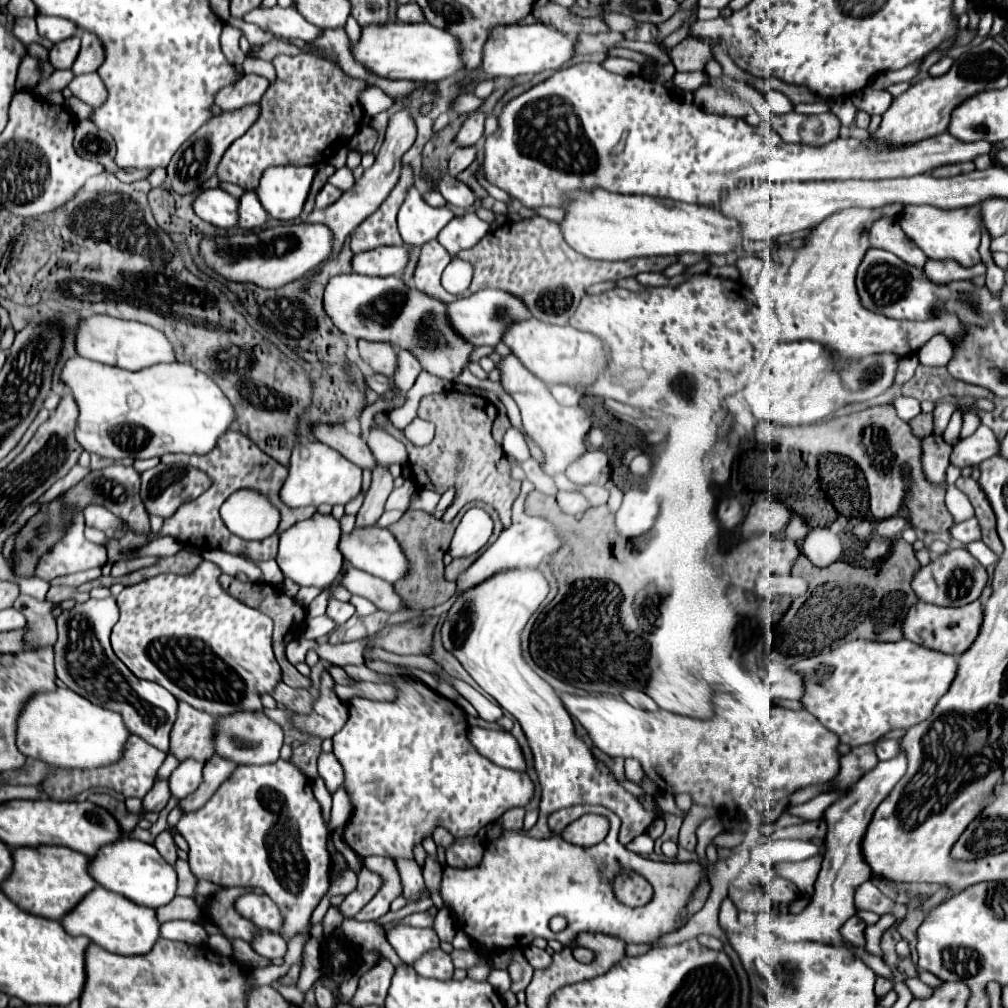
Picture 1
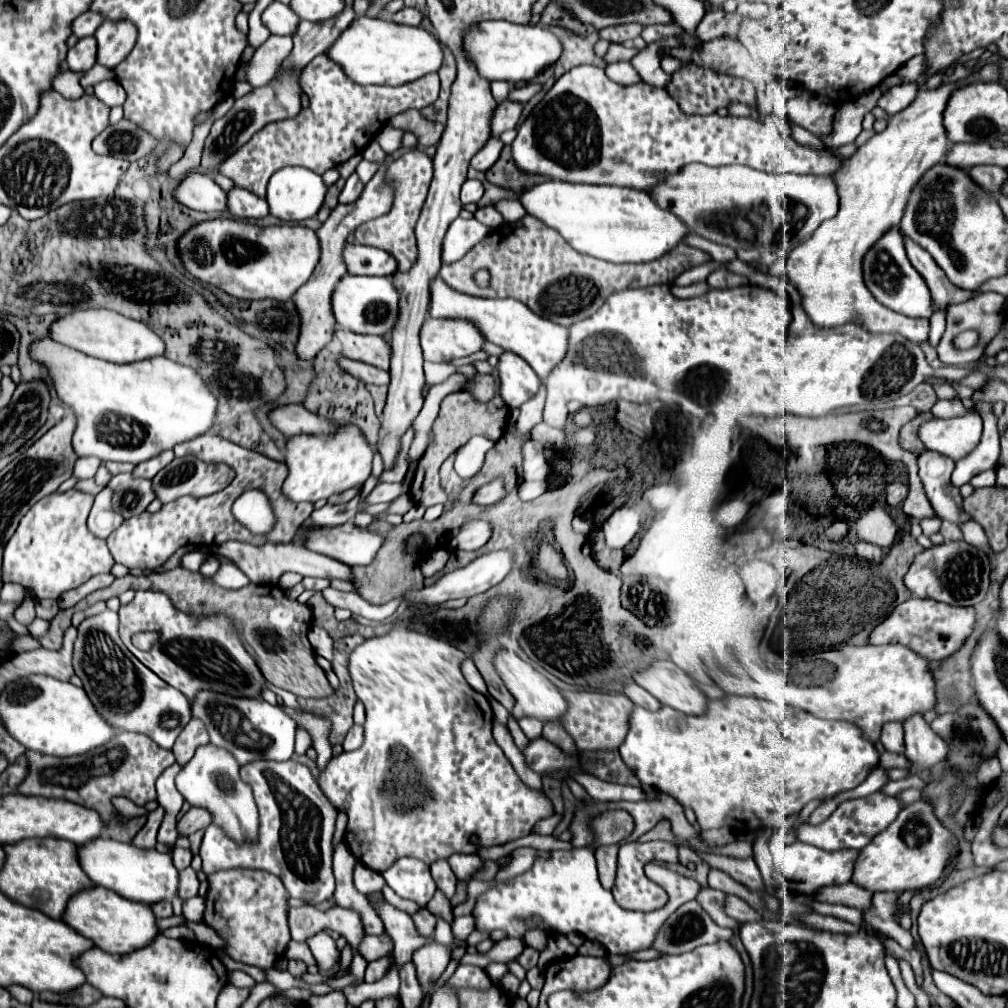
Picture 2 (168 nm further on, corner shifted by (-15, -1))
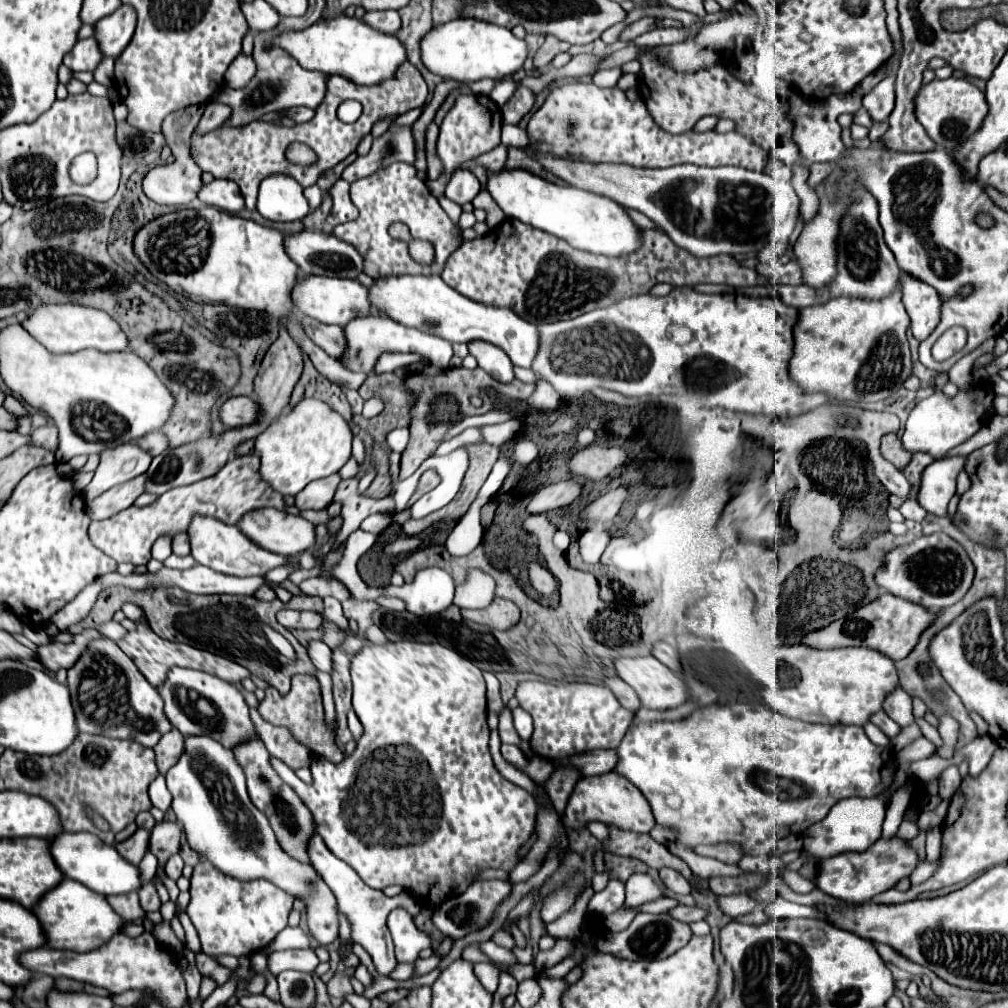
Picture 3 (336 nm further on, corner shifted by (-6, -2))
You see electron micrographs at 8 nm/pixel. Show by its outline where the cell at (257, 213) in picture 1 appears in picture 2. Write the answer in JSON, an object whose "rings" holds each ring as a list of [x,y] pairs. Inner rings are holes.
{"rings":[[[232,188],[228,192],[228,210],[232,216],[240,220],[250,220],[250,218],[266,218],[270,214],[266,198],[260,198],[248,190]]]}

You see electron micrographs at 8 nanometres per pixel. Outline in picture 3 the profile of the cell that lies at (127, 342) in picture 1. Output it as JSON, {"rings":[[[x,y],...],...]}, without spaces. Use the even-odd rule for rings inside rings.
{"rings":[[[41,305],[21,325],[51,353],[75,353],[89,347],[99,349],[103,353],[127,349],[127,337],[123,335],[121,327],[107,313],[83,305]]]}

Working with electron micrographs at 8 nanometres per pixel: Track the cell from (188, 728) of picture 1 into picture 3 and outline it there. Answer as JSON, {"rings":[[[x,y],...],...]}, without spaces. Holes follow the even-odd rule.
{"rings":[[[171,729],[153,747],[155,761],[157,761],[157,767],[159,767],[161,775],[165,775],[165,771],[169,771],[169,767],[173,767],[179,761],[181,753],[183,753],[183,739],[185,737],[177,729]]]}

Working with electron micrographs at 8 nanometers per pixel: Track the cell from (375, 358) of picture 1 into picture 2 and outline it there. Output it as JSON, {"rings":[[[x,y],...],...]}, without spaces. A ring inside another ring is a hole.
{"rings":[[[336,332],[334,336],[342,342],[344,346],[342,354],[346,358],[366,362],[382,370],[390,368],[392,346],[382,336],[362,336],[362,334],[352,334],[352,332]]]}

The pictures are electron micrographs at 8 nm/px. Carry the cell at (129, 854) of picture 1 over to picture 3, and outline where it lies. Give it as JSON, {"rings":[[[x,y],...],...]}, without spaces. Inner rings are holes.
{"rings":[[[59,833],[49,843],[49,851],[51,851],[51,857],[55,859],[55,865],[63,871],[65,877],[85,885],[95,893],[119,895],[119,893],[137,891],[141,887],[139,869],[127,863],[123,857],[119,857],[113,845],[105,845],[93,833]]]}

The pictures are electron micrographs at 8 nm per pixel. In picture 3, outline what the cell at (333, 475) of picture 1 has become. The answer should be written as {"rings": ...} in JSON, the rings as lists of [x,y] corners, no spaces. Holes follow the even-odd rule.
{"rings":[[[301,399],[287,415],[277,417],[267,431],[255,439],[261,459],[259,473],[281,495],[295,495],[307,483],[337,473],[351,455],[351,429],[347,421],[319,399]]]}

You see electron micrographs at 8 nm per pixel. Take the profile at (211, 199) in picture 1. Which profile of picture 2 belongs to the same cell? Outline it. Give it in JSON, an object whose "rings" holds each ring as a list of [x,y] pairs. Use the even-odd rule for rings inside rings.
{"rings":[[[188,174],[174,192],[176,200],[184,206],[200,212],[218,212],[228,214],[226,192],[204,174]]]}

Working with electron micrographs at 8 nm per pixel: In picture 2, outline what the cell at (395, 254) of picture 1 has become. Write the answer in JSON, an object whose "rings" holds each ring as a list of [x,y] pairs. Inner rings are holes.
{"rings":[[[348,244],[344,248],[344,260],[348,264],[350,274],[362,276],[388,276],[392,278],[398,270],[398,262],[392,254],[360,244]]]}

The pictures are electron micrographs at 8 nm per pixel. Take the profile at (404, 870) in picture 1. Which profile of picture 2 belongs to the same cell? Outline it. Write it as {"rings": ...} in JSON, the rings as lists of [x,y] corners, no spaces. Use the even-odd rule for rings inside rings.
{"rings":[[[436,918],[436,930],[434,930],[434,938],[442,944],[452,944],[454,938],[452,938],[452,930],[450,930],[450,924],[444,920],[444,918]]]}

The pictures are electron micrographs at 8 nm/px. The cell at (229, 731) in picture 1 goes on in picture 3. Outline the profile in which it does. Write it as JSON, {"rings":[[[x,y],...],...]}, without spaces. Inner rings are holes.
{"rings":[[[173,667],[167,673],[163,685],[159,685],[159,695],[163,699],[163,713],[173,727],[177,727],[183,735],[209,735],[215,741],[223,743],[223,747],[233,749],[237,743],[257,735],[251,719],[249,707],[243,695],[227,681],[207,675],[197,669]]]}

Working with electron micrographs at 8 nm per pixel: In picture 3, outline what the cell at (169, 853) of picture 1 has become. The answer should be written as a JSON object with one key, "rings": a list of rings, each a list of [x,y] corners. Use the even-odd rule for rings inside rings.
{"rings":[[[173,855],[165,865],[165,873],[169,879],[177,881],[181,877],[181,871],[183,871],[183,859],[179,855]]]}

